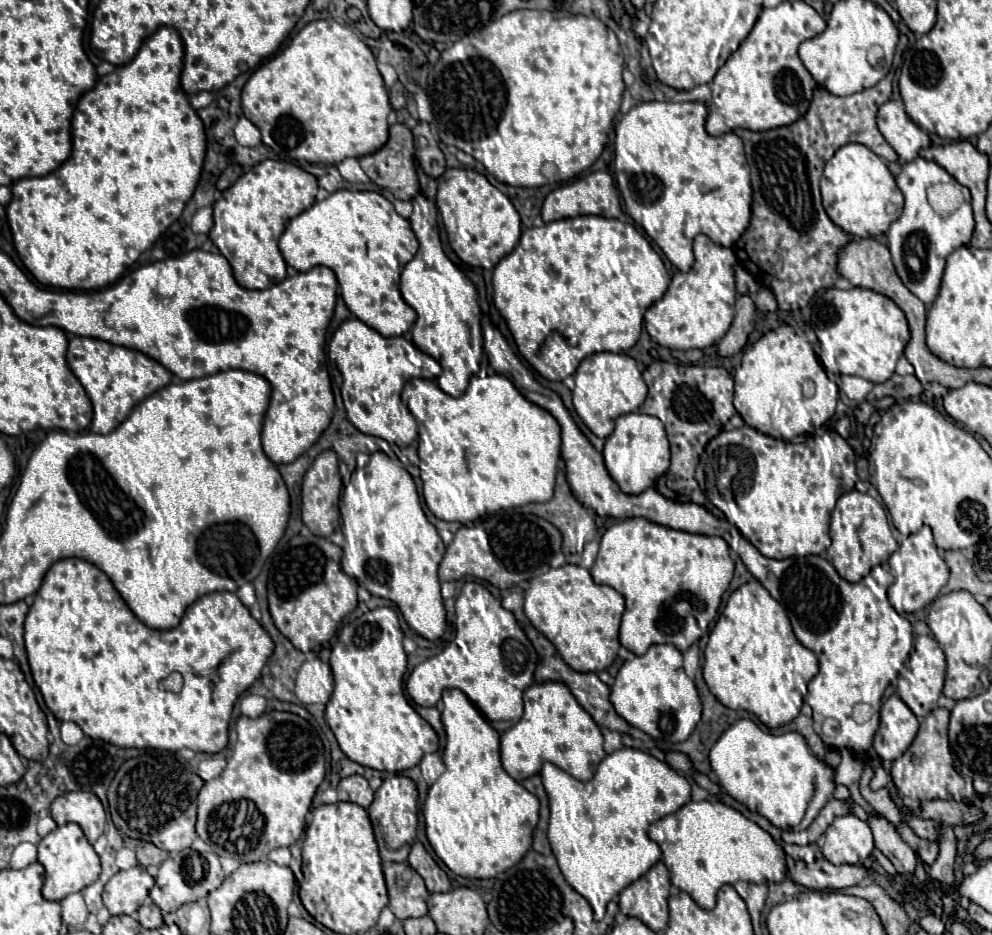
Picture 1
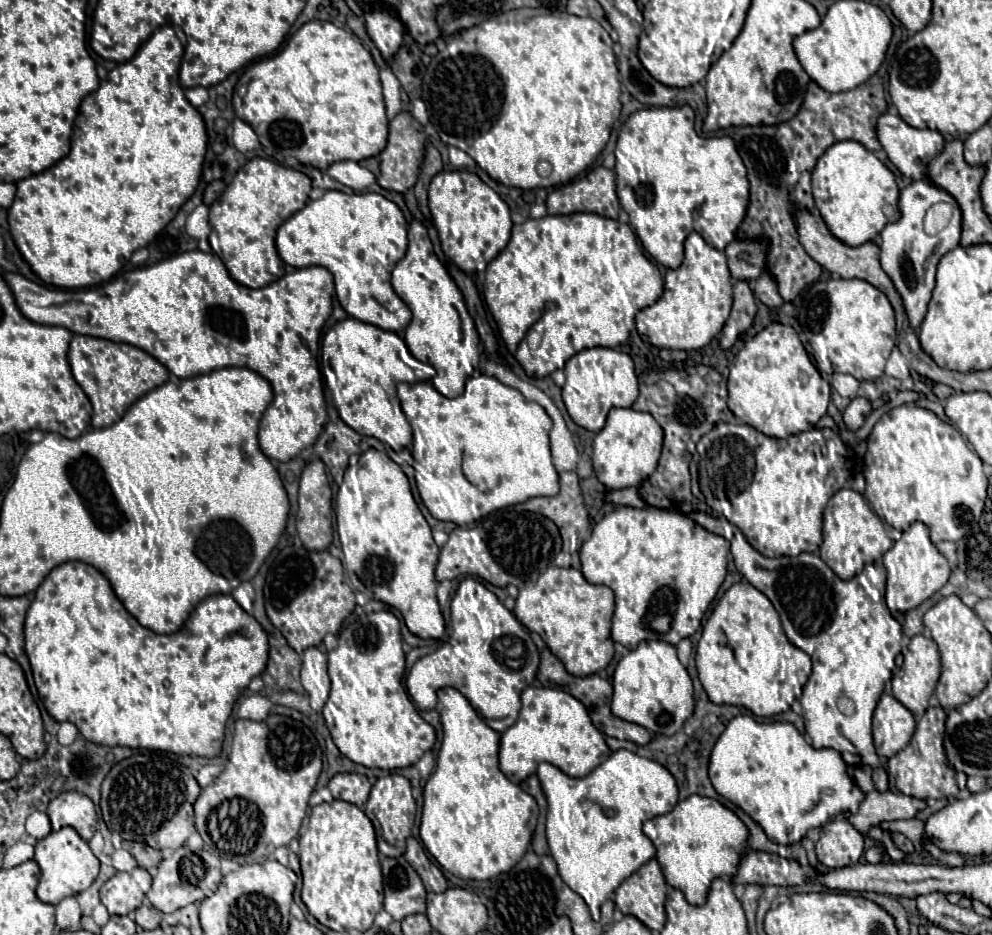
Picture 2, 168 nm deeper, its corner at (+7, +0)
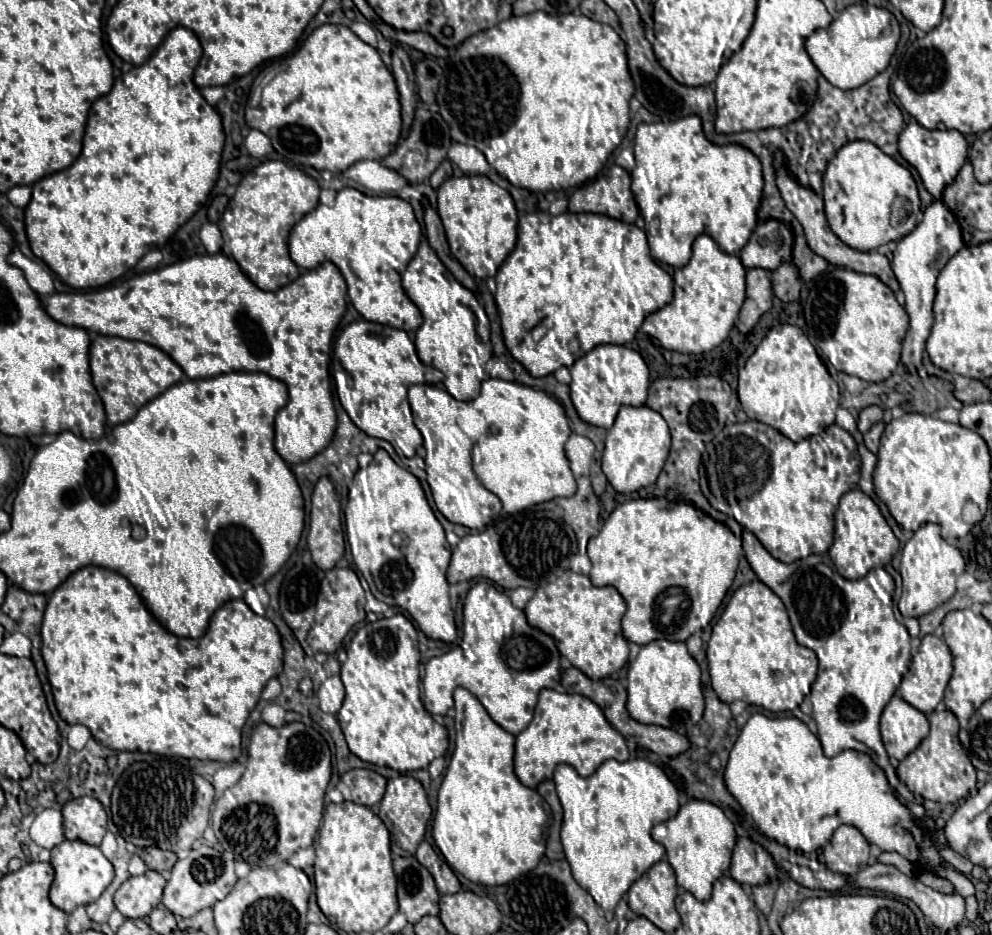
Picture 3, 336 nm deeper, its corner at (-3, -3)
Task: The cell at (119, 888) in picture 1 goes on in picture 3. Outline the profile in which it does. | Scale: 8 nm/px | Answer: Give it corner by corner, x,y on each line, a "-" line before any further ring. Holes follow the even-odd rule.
130,876
114,894
114,904
126,918
146,918
158,902
160,890
146,876

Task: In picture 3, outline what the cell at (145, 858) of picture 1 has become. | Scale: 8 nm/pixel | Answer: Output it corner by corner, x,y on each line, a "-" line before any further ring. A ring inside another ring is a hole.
150,846
150,848
136,848
136,854
146,862
148,868
152,868
152,870
156,870
156,872
172,870
174,862
178,860
174,852
160,850
160,848
156,848
156,846

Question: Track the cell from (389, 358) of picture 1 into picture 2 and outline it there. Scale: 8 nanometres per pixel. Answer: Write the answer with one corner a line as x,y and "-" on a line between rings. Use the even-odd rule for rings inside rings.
348,317
338,321
323,336
319,365
336,409
348,427
362,435
380,439
394,451
402,451
412,443
412,427
398,401
396,383
413,383
416,379
428,381
436,375
436,371
414,358
401,337

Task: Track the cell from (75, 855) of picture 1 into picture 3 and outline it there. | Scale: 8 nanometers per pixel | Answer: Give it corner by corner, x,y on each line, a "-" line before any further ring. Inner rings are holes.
64,840
62,844
54,846
50,864
56,870
54,882
50,886
50,902
56,908
60,908
60,910
64,910
68,914
76,906
86,906
86,904
94,902
114,878
114,868
106,860
106,856
100,852
100,848
90,846
90,844
82,842
82,840

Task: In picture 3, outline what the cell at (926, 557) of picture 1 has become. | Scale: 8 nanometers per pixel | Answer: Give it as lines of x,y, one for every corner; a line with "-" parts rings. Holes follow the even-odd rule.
924,524
920,526
914,536
904,544
900,556
899,573
902,576
902,595
898,602
898,609
903,616
920,618
940,604
944,604
956,592
956,578
964,572
964,558
958,548
950,546
940,536
938,524

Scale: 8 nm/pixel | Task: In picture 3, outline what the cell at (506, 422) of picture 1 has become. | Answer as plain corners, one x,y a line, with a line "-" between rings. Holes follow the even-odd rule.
488,378
482,382
478,398
470,402
454,400
446,390
432,384
411,385
407,397
414,423
423,437
425,471
434,504
450,522
483,531
504,514
520,512
552,498
568,498
576,492
576,482
564,454
570,426
562,406
548,394
518,382

